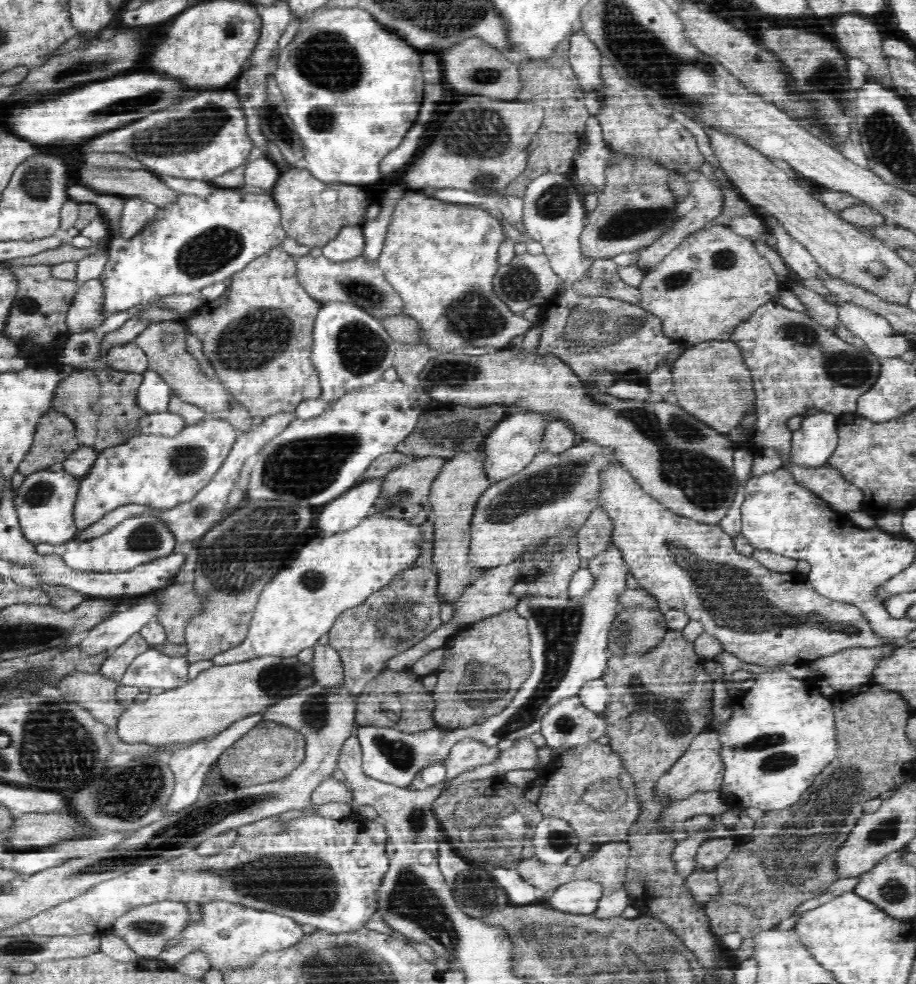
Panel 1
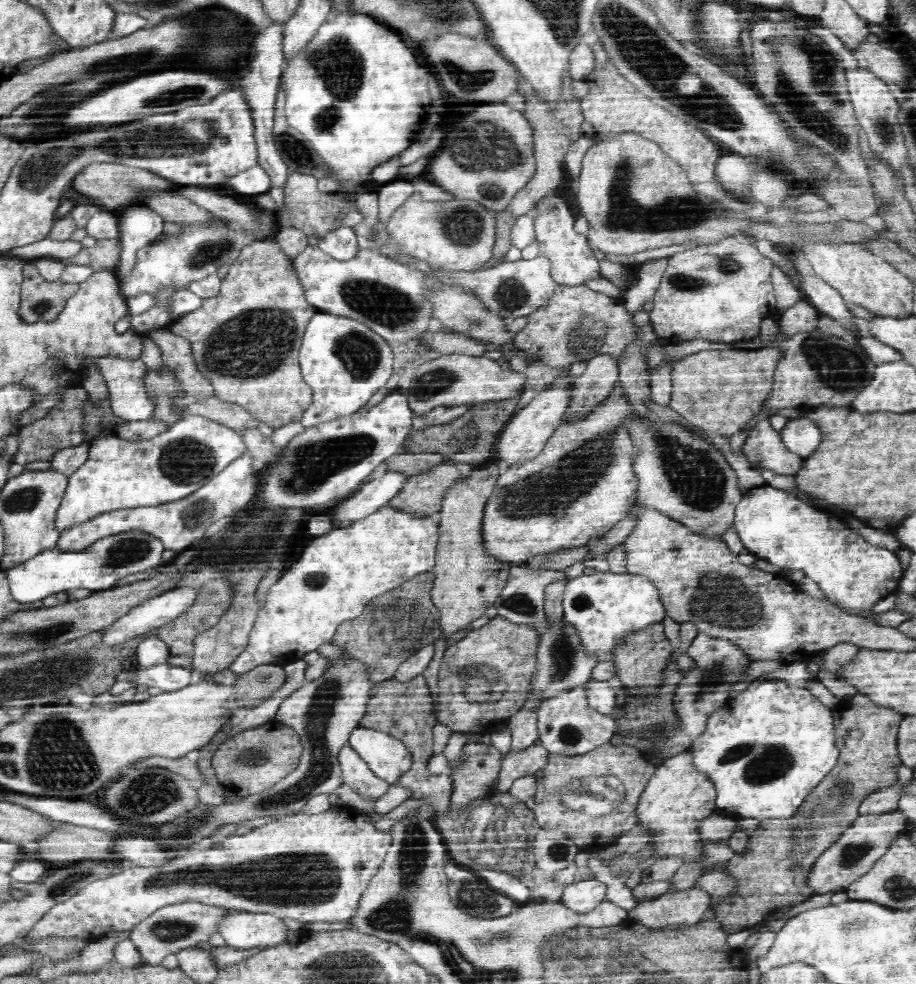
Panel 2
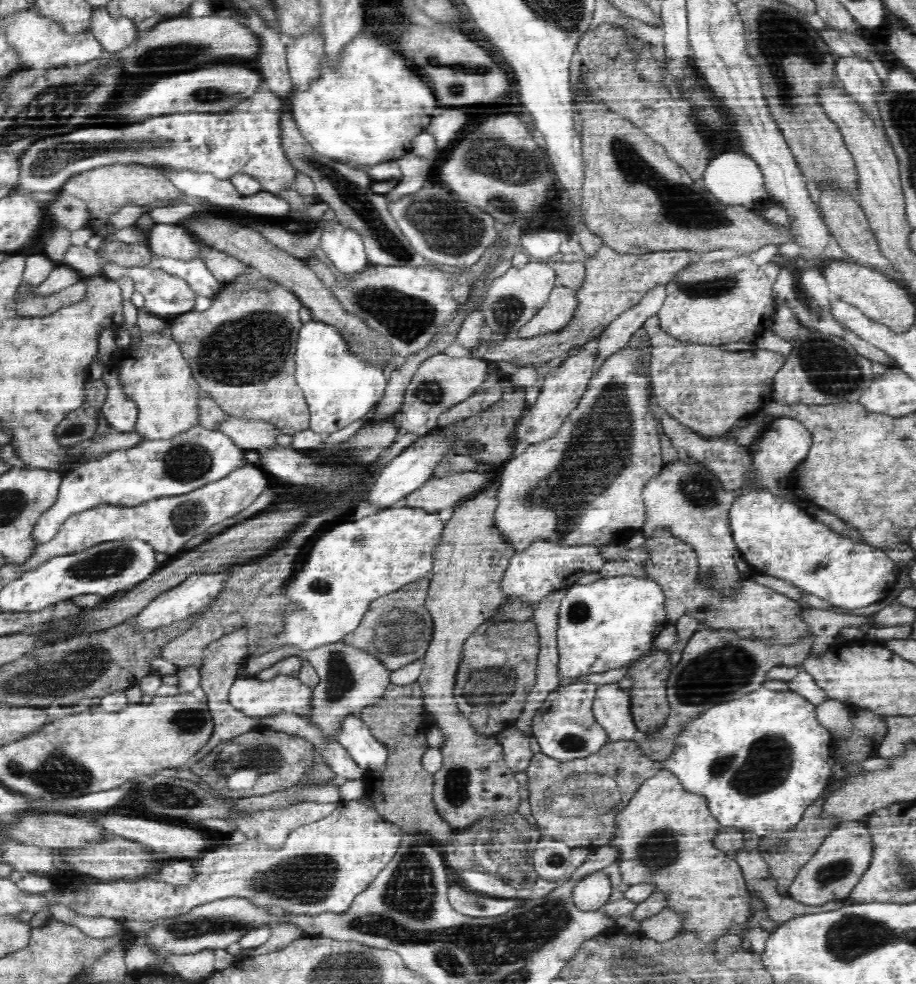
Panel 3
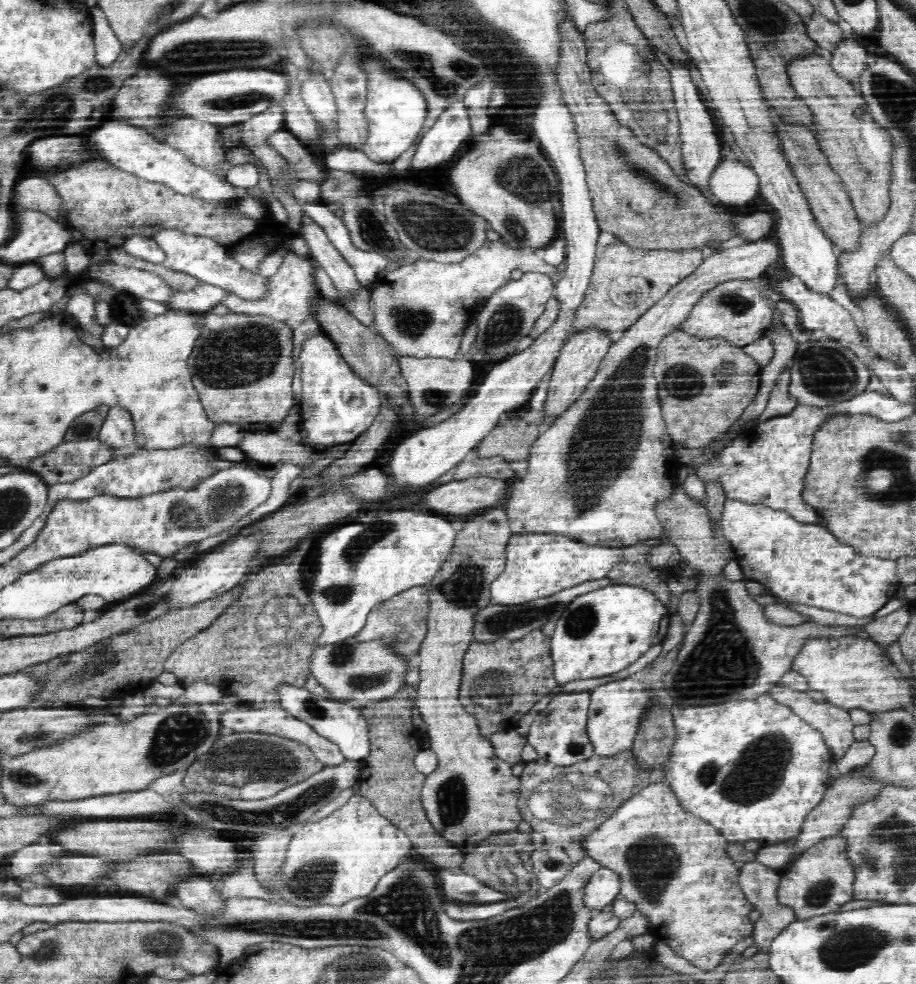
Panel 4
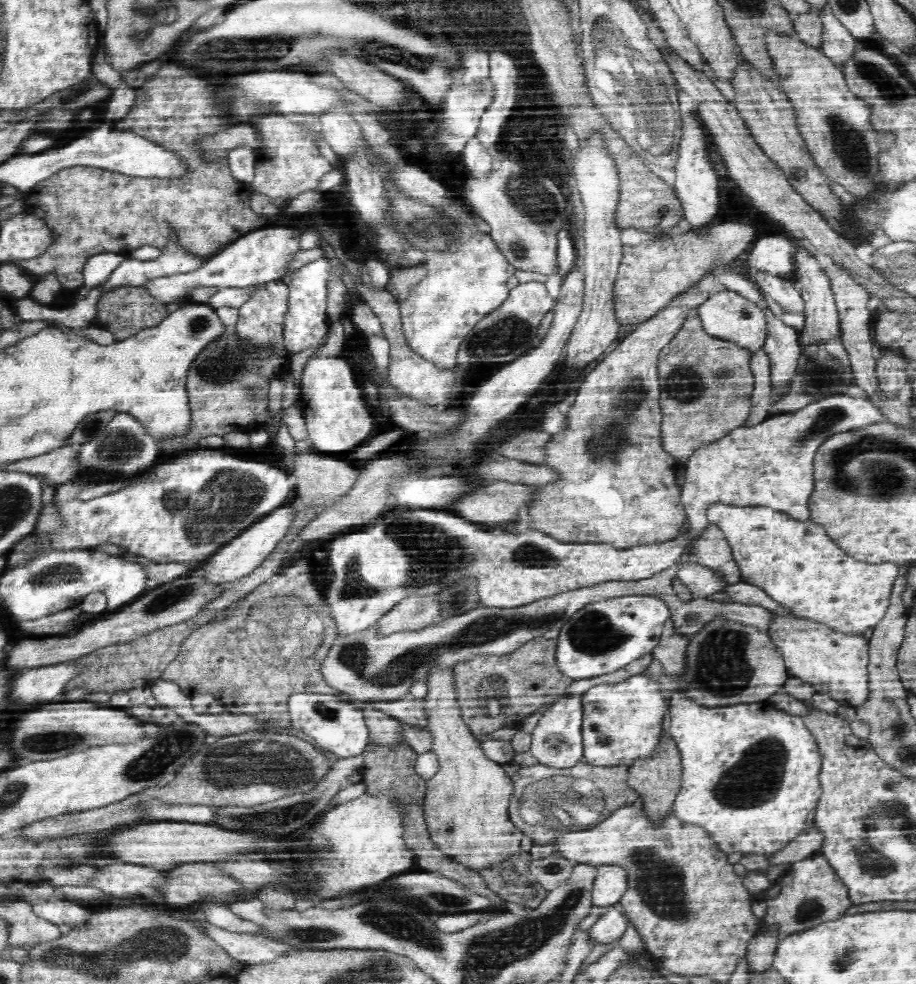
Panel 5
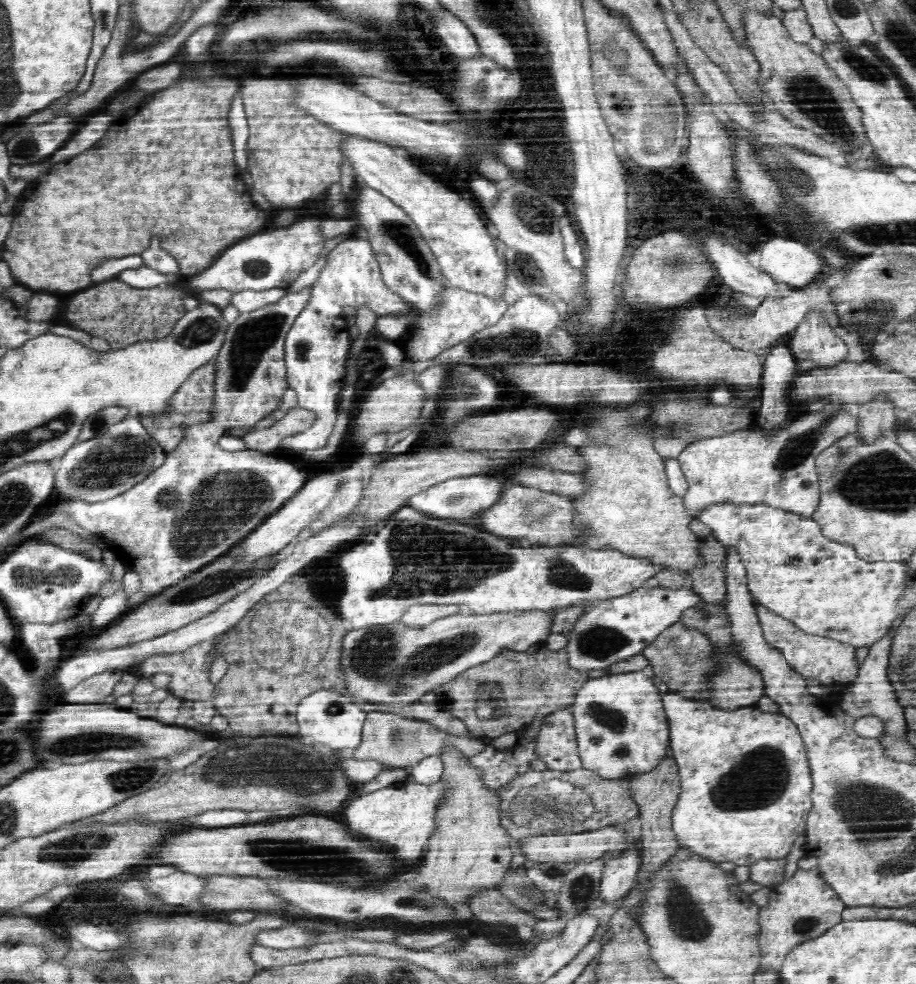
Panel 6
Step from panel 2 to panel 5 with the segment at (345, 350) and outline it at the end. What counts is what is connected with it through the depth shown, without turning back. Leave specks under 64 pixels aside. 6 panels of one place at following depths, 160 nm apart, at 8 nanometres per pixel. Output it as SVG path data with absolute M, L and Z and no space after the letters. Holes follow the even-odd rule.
M311 356L307 362L303 376L302 386L299 391L298 406L302 408L305 419L306 429L308 432L308 442L312 443L313 448L318 452L344 452L354 446L364 442L372 428L374 428L374 418L366 410L364 394L362 394L361 379L359 380L352 373L351 362L344 361L340 356Z

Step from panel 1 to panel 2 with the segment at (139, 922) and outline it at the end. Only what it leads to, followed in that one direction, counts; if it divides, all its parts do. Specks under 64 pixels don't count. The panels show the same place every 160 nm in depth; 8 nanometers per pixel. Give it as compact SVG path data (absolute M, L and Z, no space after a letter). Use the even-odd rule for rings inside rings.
M196 901L179 903L154 912L147 920L134 926L130 940L140 952L143 963L156 966L162 964L166 956L174 955L185 949L193 949L202 942L209 942L210 936L218 932L218 924L232 910L210 906Z

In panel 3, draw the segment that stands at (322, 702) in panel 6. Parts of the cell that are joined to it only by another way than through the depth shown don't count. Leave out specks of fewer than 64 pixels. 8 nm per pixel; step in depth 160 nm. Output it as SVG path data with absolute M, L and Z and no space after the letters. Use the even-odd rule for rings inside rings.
M238 676L228 693L229 703L238 711L249 717L267 718L279 712L294 713L307 716L312 689L302 684L299 677L276 676L267 682L261 682L256 677ZM358 714L350 715L344 720L336 740L370 776L385 767L388 748L373 735Z

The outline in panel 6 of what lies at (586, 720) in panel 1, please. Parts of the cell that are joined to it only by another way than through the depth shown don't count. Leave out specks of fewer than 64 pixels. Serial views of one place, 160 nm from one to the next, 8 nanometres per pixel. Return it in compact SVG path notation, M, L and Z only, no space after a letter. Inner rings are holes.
M570 706L554 709L542 717L542 728L538 728L534 751L550 770L570 772L583 766Z

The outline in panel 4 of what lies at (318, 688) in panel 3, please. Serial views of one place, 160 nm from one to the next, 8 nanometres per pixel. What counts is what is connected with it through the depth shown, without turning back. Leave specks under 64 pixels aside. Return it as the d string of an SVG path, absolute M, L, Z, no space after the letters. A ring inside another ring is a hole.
M350 637L341 643L318 645L310 654L311 675L332 694L336 702L350 702L358 708L390 698L405 683L408 661L394 654L390 647L378 639L360 642Z

